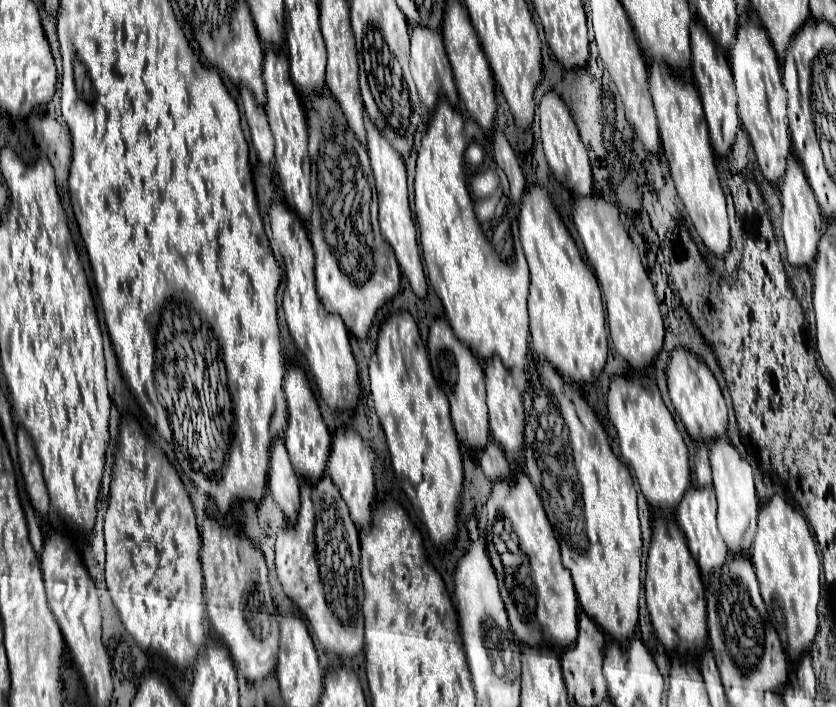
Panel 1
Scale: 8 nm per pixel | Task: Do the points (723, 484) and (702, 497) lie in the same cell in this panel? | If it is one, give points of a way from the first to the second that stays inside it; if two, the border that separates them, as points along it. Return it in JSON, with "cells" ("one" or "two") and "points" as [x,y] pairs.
{"cells":"two","points":[[713,486],[717,496],[718,530],[720,531],[722,538],[725,540],[725,543],[729,548],[730,554]]}

